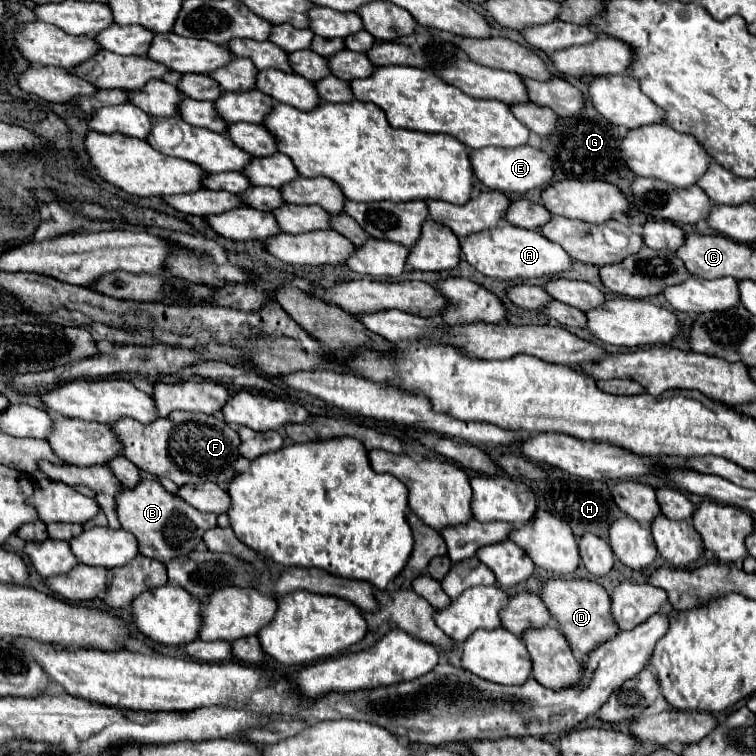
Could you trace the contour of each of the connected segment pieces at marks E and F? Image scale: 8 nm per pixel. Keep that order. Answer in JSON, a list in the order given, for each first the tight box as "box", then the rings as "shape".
[{"box":[471,146,555,194],"shape":[[[533,146],[525,148],[481,148],[471,150],[473,158],[473,172],[475,176],[491,190],[499,192],[515,192],[515,194],[527,194],[531,190],[543,190],[553,182],[555,168],[551,158]]]},{"box":[115,412,239,486],"shape":[[[173,412],[173,416],[159,418],[153,424],[141,424],[123,418],[115,426],[117,436],[125,442],[125,458],[129,458],[143,472],[173,480],[177,486],[213,482],[219,486],[229,484],[237,476],[235,460],[239,454],[239,434],[223,418],[199,412]]]}]

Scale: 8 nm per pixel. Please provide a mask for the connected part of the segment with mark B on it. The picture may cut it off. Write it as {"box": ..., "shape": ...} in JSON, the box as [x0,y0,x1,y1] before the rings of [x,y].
{"box":[117,480,217,564],"shape":[[[141,480],[133,490],[125,488],[125,492],[117,496],[117,516],[121,526],[135,534],[141,554],[163,564],[169,564],[171,560],[193,552],[203,534],[215,526],[217,518],[215,514],[205,514],[197,508],[191,508],[191,504],[187,504],[185,500],[169,494],[157,480]]]}

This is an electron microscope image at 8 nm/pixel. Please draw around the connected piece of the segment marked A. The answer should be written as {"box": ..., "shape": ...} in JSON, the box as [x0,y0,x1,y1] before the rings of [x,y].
{"box":[461,222,575,282],"shape":[[[509,222],[501,224],[501,228],[491,228],[489,232],[477,232],[477,236],[469,236],[461,240],[461,250],[465,260],[481,274],[505,282],[517,282],[517,278],[533,280],[549,274],[561,274],[575,266],[575,260],[565,250],[561,250],[559,244],[549,242],[537,230],[519,228]]]}

